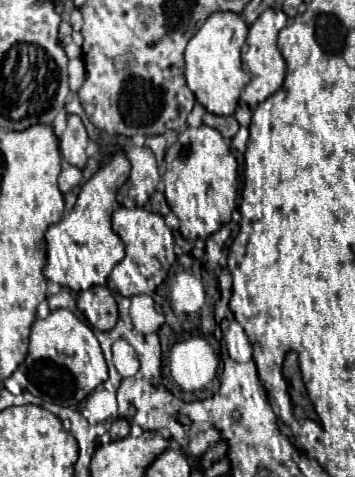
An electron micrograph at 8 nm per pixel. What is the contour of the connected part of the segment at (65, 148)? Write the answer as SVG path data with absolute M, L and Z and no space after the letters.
M71 115L67 119L67 129L59 139L59 151L61 157L77 167L77 169L85 169L87 165L87 145L89 145L89 137L87 131L81 123L81 119L77 115Z

